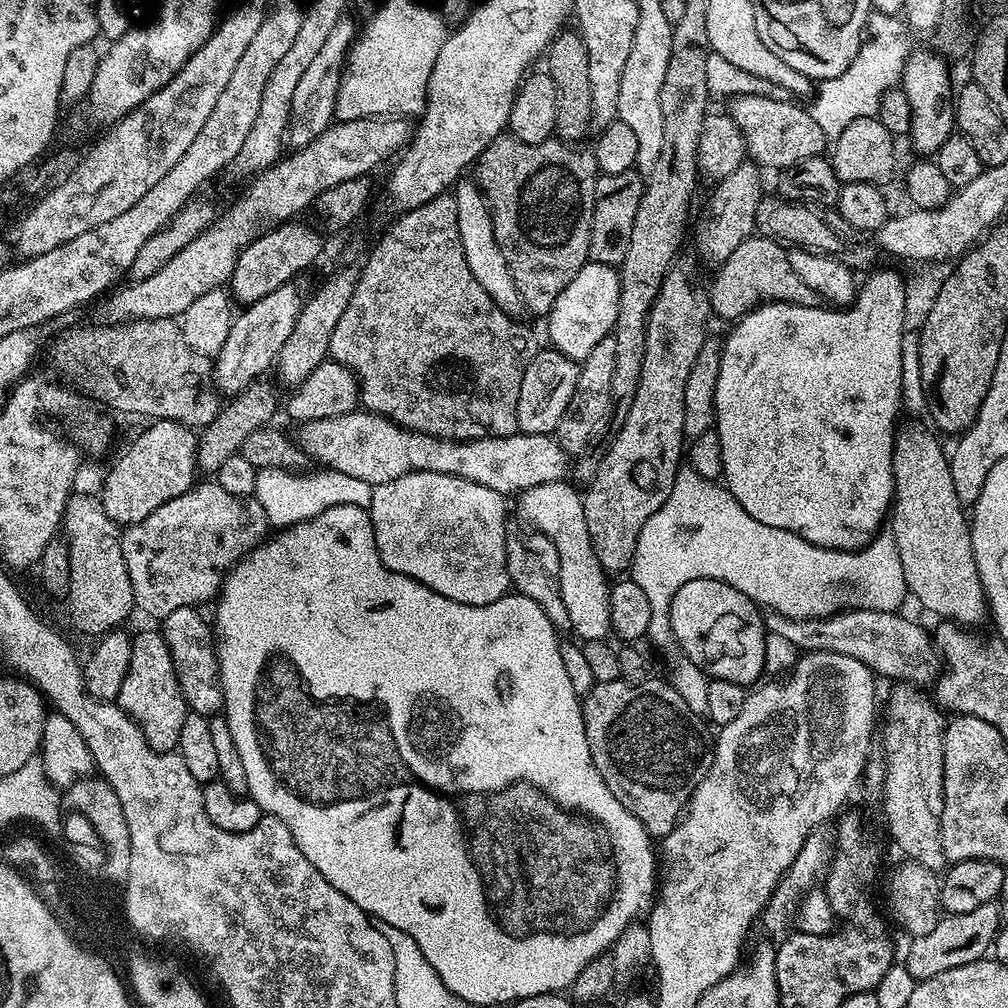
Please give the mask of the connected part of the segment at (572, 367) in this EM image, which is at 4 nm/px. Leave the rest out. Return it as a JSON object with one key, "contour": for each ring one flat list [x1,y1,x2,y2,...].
{"contour":[[551,346,545,349,545,352,543,349,533,354,530,366,526,366,526,374,522,374,516,417,519,431,526,435,555,433,561,418,566,414,566,406,570,406,570,398,574,398,580,377,580,364,577,361,566,358]]}

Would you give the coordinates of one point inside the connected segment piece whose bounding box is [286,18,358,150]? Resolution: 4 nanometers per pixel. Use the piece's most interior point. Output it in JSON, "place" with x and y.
{"place":[313,108]}

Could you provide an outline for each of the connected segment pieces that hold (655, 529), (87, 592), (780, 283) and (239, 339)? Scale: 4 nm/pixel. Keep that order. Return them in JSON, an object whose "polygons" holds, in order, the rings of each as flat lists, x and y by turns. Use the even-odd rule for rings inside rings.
{"polygons":[[[691,466,681,467,674,478,674,490,670,490,670,498,666,498,666,502,662,502,662,506,658,506,658,510,654,510,654,514,650,514,650,518,646,518,646,526,642,526,642,530,638,534,638,542,632,555,630,578,634,582,638,582,638,586,642,586,642,591,646,593,646,599,650,602,650,626,648,627,647,639,649,641,653,640,668,656,677,655,678,652,677,645,672,639,672,627,670,626,672,599,674,594,678,594,678,590,682,586,686,586,686,582,697,580,698,578,710,578,711,580,726,582,730,586,734,586,734,590,742,590,742,594,746,594,746,598,753,600,761,609,786,615,790,619,825,617,841,609,847,609,849,606,852,608,872,608,875,612,896,612,903,609,900,607,904,604,904,596,907,597,909,595,908,587,906,586,906,574,902,574,902,558,898,558,898,546,894,542,891,531,881,531,873,536,866,547,855,552,843,552,833,548,819,548,810,542,806,542,806,538,802,538,790,530,778,530,774,526,766,526,766,522,758,522,758,518,750,518,750,514,746,514,746,510,742,510,742,506,729,494,727,487,723,483,702,478,702,474,698,474]],[[76,490,68,497,62,521,62,535,68,541,70,552,70,582,66,603,72,615,72,624,80,632,103,634,109,631,108,620,120,620,124,616,124,596,126,600,130,578,122,558,121,531,121,525,114,523,106,510,102,510,99,495,87,496]],[[753,234,738,246,726,258,723,264,715,269,716,277,708,288,708,300,712,303,713,313,727,322,735,322,741,316,752,311,753,308,760,307,765,302,774,304,801,304,811,308,821,307,820,295,802,278,798,278,794,266,790,266,790,258,785,245,779,240,774,240,770,236]],[[289,282,278,286,266,298,258,298,253,304,247,305,244,312,235,313,230,334,226,334,226,342,222,350,212,360,212,383,215,391,225,397,233,398,240,392,261,379,264,372,276,363,276,356,282,350,286,338,290,338,290,330,294,330,294,322,298,322,298,314,304,309,306,291,300,282]]]}

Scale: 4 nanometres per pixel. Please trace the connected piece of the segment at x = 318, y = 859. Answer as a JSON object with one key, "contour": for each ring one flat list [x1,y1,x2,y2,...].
{"contour":[[339,504,322,510,309,520,299,520,289,528,279,529,275,534,269,535,263,544,259,544,255,550,242,557,224,577,224,586,220,590,216,606,214,647,216,660,220,663,220,685,224,688,222,715,230,726,230,738,234,738,234,746,238,746,238,754,246,770,247,795,259,806,261,813,278,818,288,827,298,850,302,850,302,854,310,858,310,866,314,866,314,870,318,870,318,874,322,874,322,878,326,878,326,882,330,882,334,890,342,890,342,894,346,894,346,898,350,898,354,906,368,913,373,921,381,920,410,934,414,942,418,942,418,950,426,954,430,966,434,966,442,982,455,996,474,1006,480,1004,512,1006,517,1000,534,998,547,992,563,993,571,989,578,974,588,963,605,955,615,945,616,939,639,917,636,916,639,912,644,914,651,909,658,887,658,852,654,847,653,837,649,836,642,822,638,822,638,818,630,814,626,806,622,806,622,802,614,798,614,794,610,794,606,782,602,782,602,774,598,774,598,770,592,765,586,726,580,709,582,700,577,696,574,686,570,686,570,674,566,674,566,666,562,666,561,637,556,637,559,636,557,628,550,622,550,618,546,618,542,606,538,606,534,598,509,594,498,598,498,602,490,602,486,606,466,606,462,602,442,598,442,594,430,590,430,586,422,586,422,582,406,574,398,574,385,566,374,542,374,526,369,509,359,508,353,504]]}

